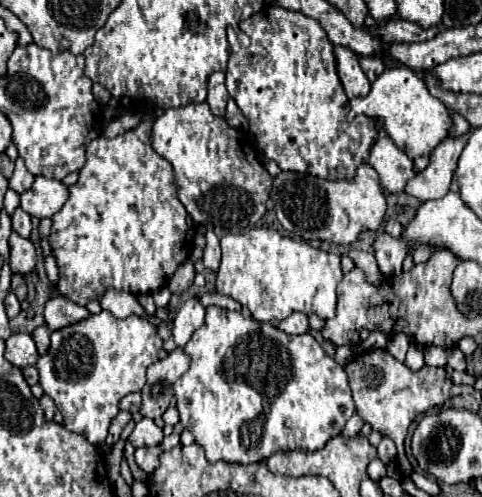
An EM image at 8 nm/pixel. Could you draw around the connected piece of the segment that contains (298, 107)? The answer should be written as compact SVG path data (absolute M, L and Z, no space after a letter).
M264 6L254 16L242 20L238 28L250 38L250 46L244 48L236 38L236 30L228 28L228 42L232 52L226 70L226 88L230 98L248 118L250 134L262 152L282 170L304 172L326 180L352 178L354 170L368 160L368 152L378 138L378 130L374 120L368 116L356 116L352 122L346 120L350 112L348 96L336 74L336 58L332 52L334 46L330 44L320 24L314 18L294 10Z

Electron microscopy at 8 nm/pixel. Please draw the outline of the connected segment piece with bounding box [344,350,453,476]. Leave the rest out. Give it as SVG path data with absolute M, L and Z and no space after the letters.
M368 350L356 358L352 358L344 366L352 396L356 402L358 416L364 418L374 430L378 430L382 436L388 436L398 446L398 468L404 476L410 474L412 466L404 456L404 438L410 422L430 406L443 405L451 397L452 383L448 379L447 371L442 367L430 367L425 365L421 370L413 372L396 358L392 358L386 350Z

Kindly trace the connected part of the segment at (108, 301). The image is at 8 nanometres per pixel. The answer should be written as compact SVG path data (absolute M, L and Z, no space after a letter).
M110 288L110 292L106 292L106 296L102 296L100 306L116 318L126 318L130 314L144 314L144 308L138 304L134 294L114 292L114 288Z

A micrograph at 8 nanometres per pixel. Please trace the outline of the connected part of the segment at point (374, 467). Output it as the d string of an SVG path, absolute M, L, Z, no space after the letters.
M372 460L370 462L370 466L368 466L368 476L372 478L372 480L380 480L382 476L386 476L386 466L384 466L384 462L382 460Z

